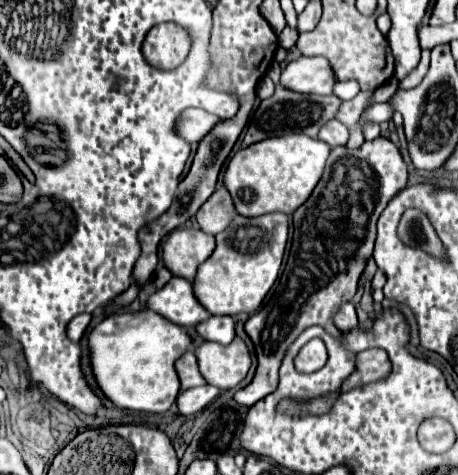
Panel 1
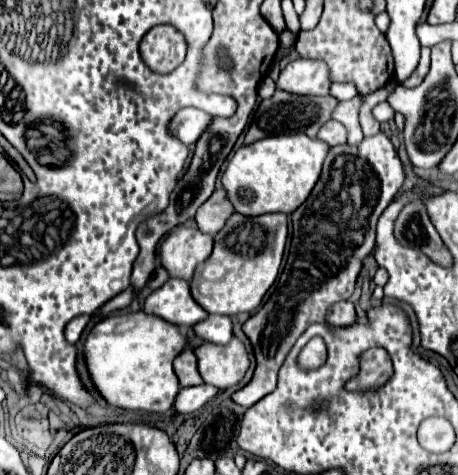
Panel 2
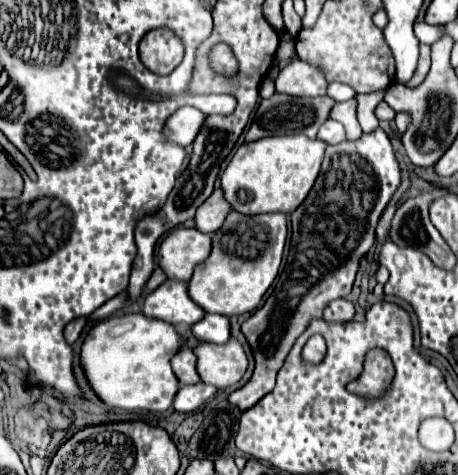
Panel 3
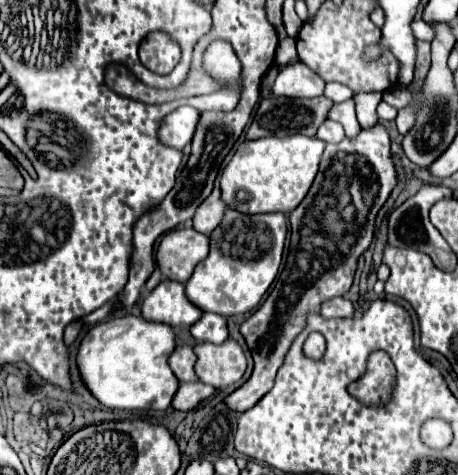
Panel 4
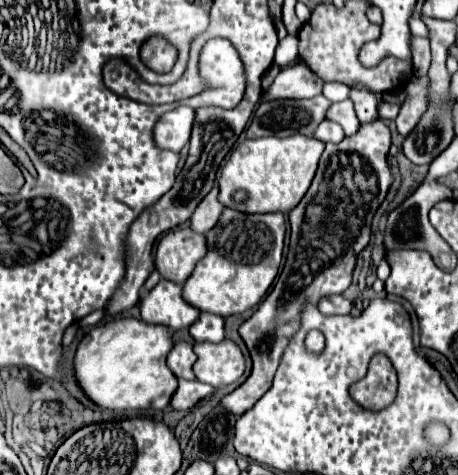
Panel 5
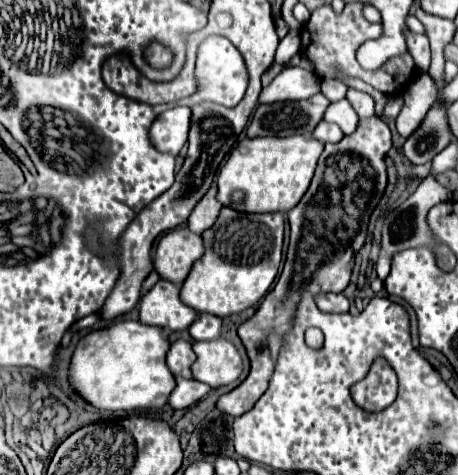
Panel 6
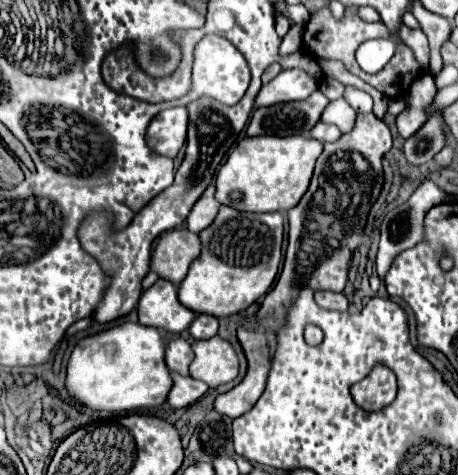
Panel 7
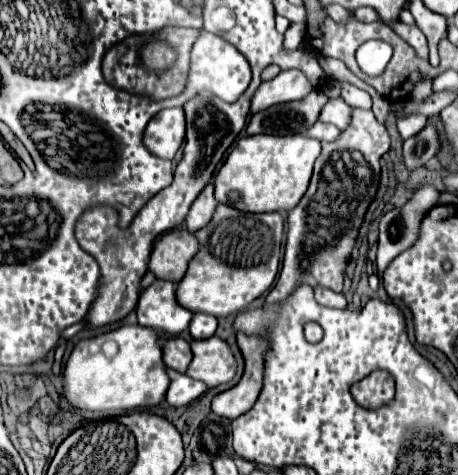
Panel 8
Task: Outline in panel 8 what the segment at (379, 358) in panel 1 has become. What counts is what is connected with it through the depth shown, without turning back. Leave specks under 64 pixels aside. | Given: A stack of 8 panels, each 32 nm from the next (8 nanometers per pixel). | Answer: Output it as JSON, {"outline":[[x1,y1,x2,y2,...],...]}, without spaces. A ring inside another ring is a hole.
{"outline":[[384,370,372,372,368,378,362,378,352,386,354,400,364,408,380,408,390,402,394,396,394,380]]}

